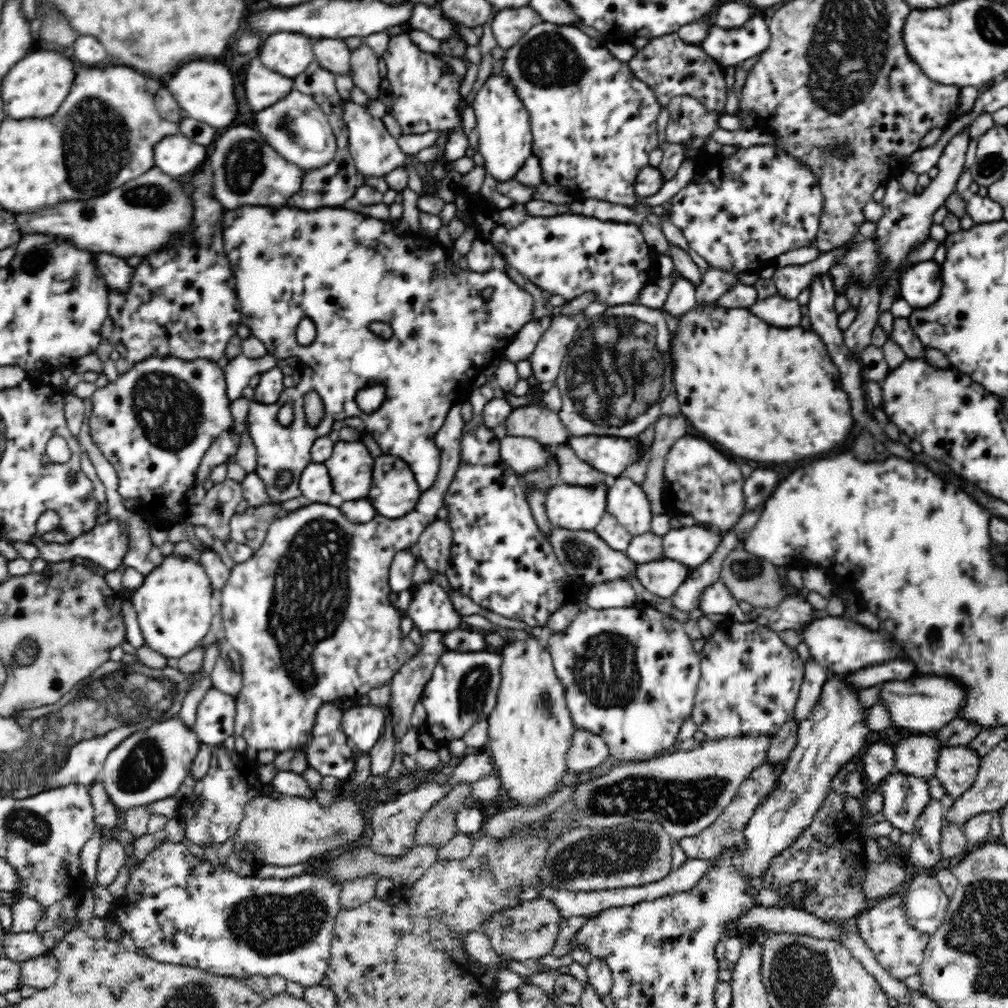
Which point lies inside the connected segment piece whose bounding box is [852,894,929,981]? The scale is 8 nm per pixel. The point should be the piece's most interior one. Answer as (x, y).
(900, 949)

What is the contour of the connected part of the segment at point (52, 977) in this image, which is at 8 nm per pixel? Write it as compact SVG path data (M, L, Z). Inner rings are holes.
M52 953L24 961L20 965L21 984L42 990L51 987L58 978L59 972L56 957Z

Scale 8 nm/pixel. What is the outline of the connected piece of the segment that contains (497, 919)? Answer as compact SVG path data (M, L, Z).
M540 896L530 902L508 906L494 910L484 923L481 923L478 932L486 934L492 948L498 955L510 960L525 961L530 958L546 956L560 934L559 926L563 916L552 901Z

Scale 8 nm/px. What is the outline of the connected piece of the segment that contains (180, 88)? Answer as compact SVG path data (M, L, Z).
M198 60L192 64L184 64L184 68L173 74L174 76L164 84L165 88L174 94L180 108L184 108L190 118L206 122L208 126L214 128L224 128L236 118L238 102L234 96L234 76L228 70L228 66L220 62Z

